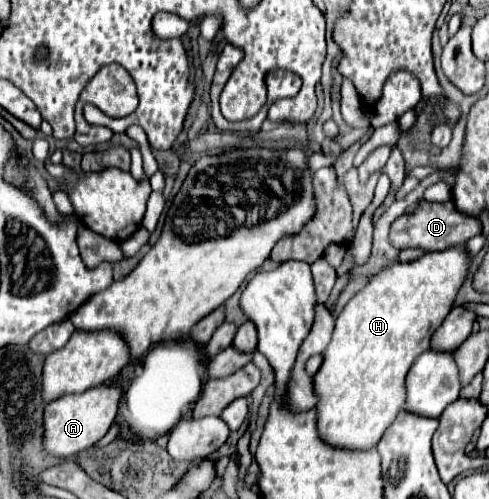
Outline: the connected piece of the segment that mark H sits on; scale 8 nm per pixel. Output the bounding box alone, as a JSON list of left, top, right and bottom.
[314,246,470,450]

